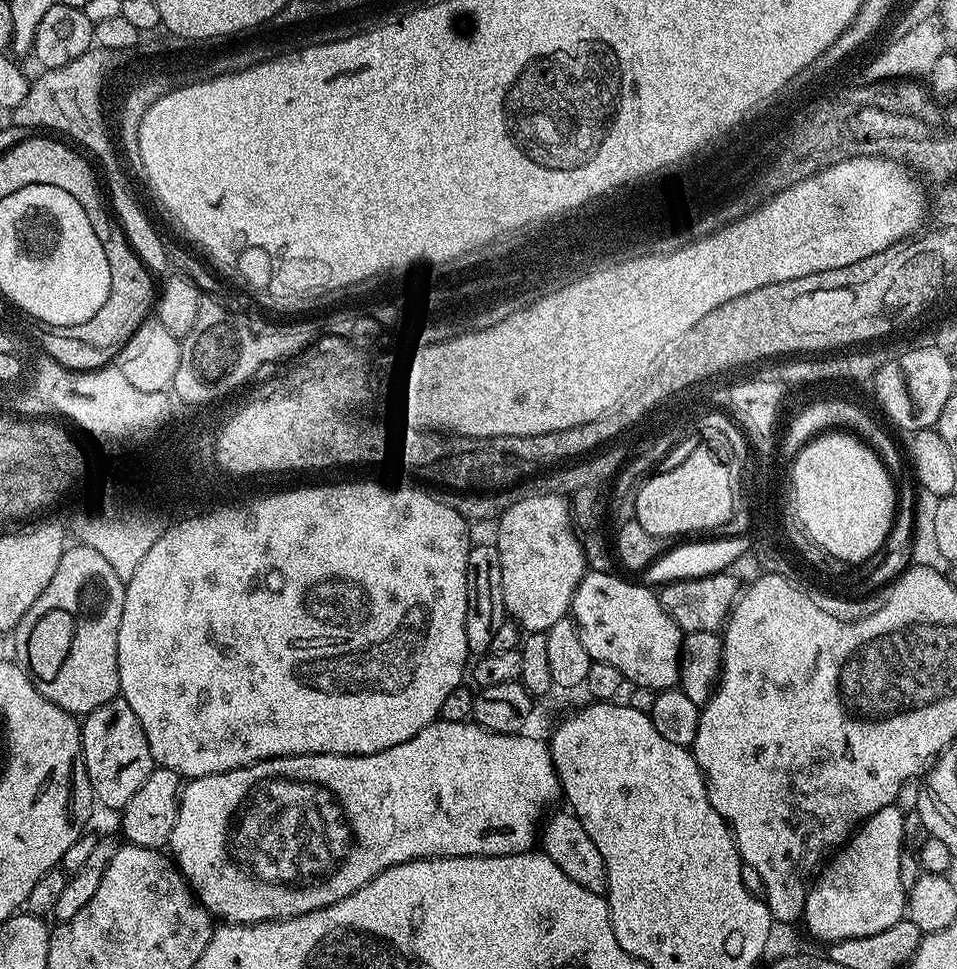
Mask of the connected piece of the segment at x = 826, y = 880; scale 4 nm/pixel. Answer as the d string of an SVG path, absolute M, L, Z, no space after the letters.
M891 804L868 817L848 837L843 847L827 861L826 867L819 873L820 881L817 884L815 881L809 887L808 897L804 903L802 924L805 924L818 939L824 940L823 942L866 938L866 934L878 934L878 930L886 930L886 926L894 926L894 922L905 919L906 891L901 885L901 876L898 875L899 859L906 851L904 812L898 809L896 804Z

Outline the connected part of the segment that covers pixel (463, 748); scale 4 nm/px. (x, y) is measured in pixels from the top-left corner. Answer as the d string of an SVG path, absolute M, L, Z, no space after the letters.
M435 719L432 723L425 726L422 730L418 730L418 734L414 734L414 738L410 738L406 742L398 742L398 746L390 746L390 750L382 750L378 754L366 754L365 756L339 756L338 754L310 754L309 756L275 756L272 760L259 760L257 764L247 764L241 768L235 768L229 772L219 772L218 774L210 774L203 776L200 780L189 779L183 785L180 794L180 805L178 806L178 822L174 822L174 830L170 841L171 859L177 868L184 875L184 879L188 881L188 886L197 900L203 904L204 908L213 917L219 918L221 921L230 924L260 924L263 920L288 920L291 916L301 916L302 914L310 914L319 908L326 906L334 906L334 902L342 902L342 898L346 898L350 894L354 894L362 886L366 886L366 882L370 882L378 874L382 874L386 869L392 868L395 864L405 864L417 858L435 858L437 856L509 856L510 854L518 854L519 852L529 851L533 847L532 844L538 840L538 825L541 823L542 817L545 815L544 807L552 804L561 795L560 780L556 777L556 767L552 761L552 749L547 743L544 744L540 740L535 740L529 734L498 734L480 727L475 722L463 720L462 722L446 722L442 719Z

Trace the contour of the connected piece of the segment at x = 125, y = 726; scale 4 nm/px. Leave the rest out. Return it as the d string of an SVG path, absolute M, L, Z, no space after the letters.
M122 698L106 702L83 717L80 741L95 803L123 810L126 802L130 802L130 798L134 798L136 791L141 788L142 782L150 778L154 767L146 730L142 730L138 714L134 714L134 710L130 710L130 706Z

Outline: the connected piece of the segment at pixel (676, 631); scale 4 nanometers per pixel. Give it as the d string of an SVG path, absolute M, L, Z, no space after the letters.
M589 571L576 588L570 609L571 619L576 621L576 629L582 638L582 646L586 646L586 654L594 662L606 662L615 666L629 685L637 684L640 688L663 690L677 687L680 683L680 645L682 633L680 628L666 614L659 595L651 587L643 583L631 584L623 580L619 574L596 573Z

